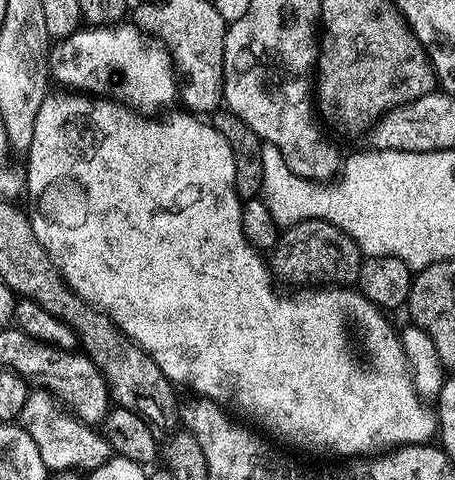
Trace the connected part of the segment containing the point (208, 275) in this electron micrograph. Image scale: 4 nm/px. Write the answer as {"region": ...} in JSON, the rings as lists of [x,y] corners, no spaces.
{"region":[[[53,91],[48,97],[43,99],[43,107],[39,107],[39,115],[35,115],[35,135],[31,135],[31,147],[27,156],[24,158],[23,176],[25,178],[25,193],[29,197],[29,209],[27,208],[27,216],[31,227],[35,231],[35,239],[39,239],[39,243],[43,247],[43,251],[47,251],[47,255],[51,259],[51,263],[61,272],[61,280],[65,282],[67,288],[77,297],[83,298],[86,303],[98,309],[101,313],[105,313],[111,320],[121,328],[122,333],[126,333],[131,340],[138,345],[147,355],[151,355],[151,359],[155,359],[155,363],[163,371],[163,375],[167,375],[174,386],[182,387],[186,385],[189,389],[194,389],[194,394],[209,398],[210,401],[216,401],[222,406],[230,407],[234,405],[241,413],[246,413],[250,417],[248,420],[254,426],[260,427],[266,434],[274,433],[278,437],[278,442],[286,441],[289,445],[298,445],[301,449],[310,449],[313,453],[338,453],[341,457],[352,458],[354,455],[367,455],[372,451],[385,451],[390,447],[400,447],[402,445],[420,445],[430,440],[429,436],[437,433],[437,418],[434,410],[429,409],[426,402],[413,387],[413,380],[409,374],[409,364],[405,358],[405,349],[401,345],[401,338],[398,330],[393,330],[393,325],[388,321],[386,314],[378,309],[376,305],[372,305],[363,294],[353,287],[317,287],[312,291],[305,291],[298,301],[280,301],[277,293],[273,290],[275,286],[274,278],[271,276],[271,270],[267,264],[266,258],[255,247],[251,247],[251,243],[247,243],[247,239],[243,235],[243,219],[241,218],[241,206],[243,204],[241,197],[235,191],[233,184],[235,183],[235,155],[231,155],[231,147],[227,143],[227,139],[223,139],[223,135],[219,135],[219,131],[215,131],[215,127],[208,120],[202,119],[200,116],[194,115],[188,111],[180,111],[181,113],[169,113],[166,117],[144,117],[144,112],[138,111],[136,108],[120,101],[106,99],[101,95],[86,95],[80,91]]]}

